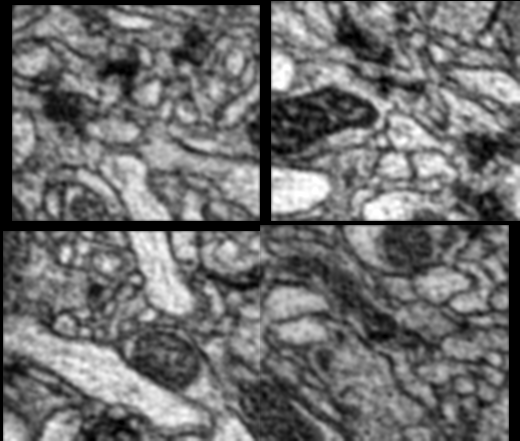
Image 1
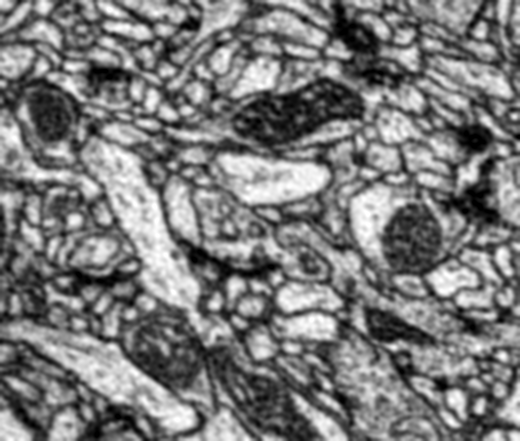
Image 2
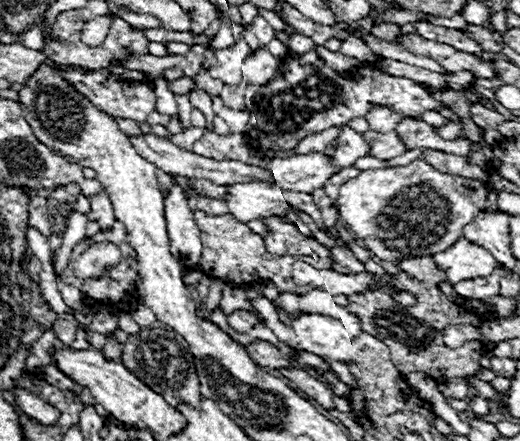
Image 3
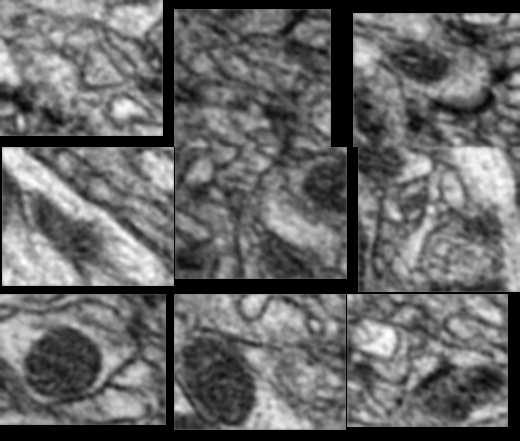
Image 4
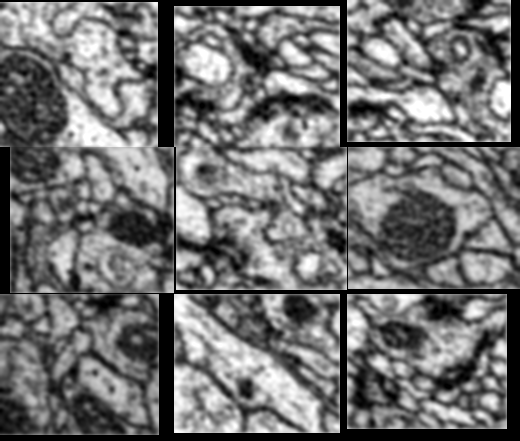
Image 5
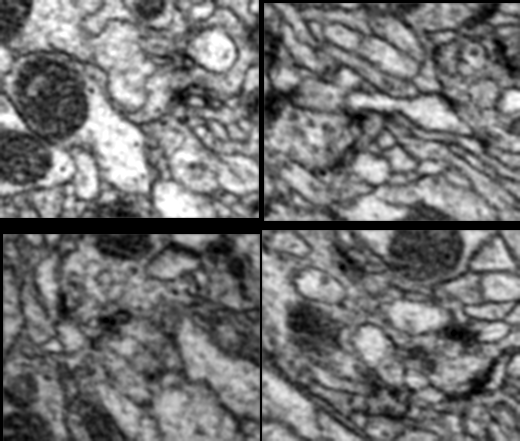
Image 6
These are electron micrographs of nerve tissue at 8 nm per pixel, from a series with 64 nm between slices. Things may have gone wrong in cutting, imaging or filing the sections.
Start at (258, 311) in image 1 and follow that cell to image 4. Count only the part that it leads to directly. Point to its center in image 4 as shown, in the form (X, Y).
(67, 164)

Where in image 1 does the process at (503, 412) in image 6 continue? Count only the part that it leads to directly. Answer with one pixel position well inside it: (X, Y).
(466, 385)

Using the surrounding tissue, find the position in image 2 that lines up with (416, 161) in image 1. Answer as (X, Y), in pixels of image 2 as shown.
(404, 154)

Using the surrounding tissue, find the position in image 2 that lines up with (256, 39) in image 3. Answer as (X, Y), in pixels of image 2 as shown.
(257, 53)

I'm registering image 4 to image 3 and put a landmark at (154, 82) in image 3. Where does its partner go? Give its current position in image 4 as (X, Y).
(315, 358)

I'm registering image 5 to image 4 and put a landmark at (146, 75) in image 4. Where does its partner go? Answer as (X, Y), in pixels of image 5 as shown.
(332, 228)

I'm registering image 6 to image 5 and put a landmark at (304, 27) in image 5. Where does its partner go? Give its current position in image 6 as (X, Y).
(303, 14)

